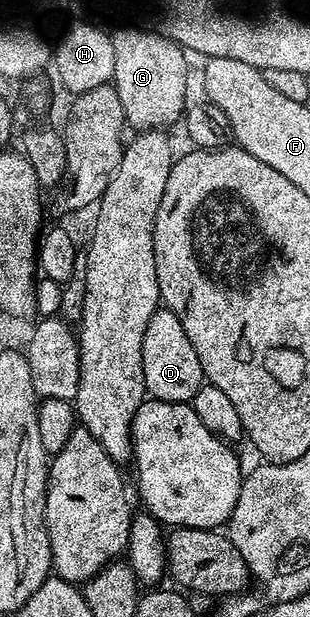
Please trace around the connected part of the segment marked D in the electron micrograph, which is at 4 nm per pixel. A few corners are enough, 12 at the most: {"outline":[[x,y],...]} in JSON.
{"outline":[[169,309],[143,331],[143,379],[155,401],[192,402],[199,355]]}

